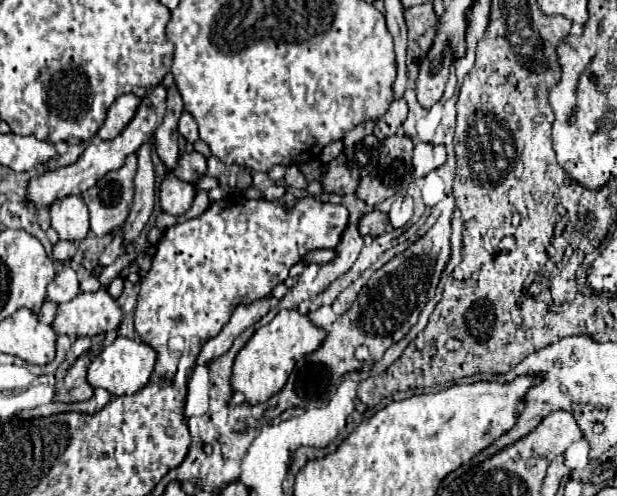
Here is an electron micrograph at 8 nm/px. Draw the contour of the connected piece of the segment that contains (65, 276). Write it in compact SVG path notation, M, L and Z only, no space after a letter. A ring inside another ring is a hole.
M65 266L55 280L47 286L47 296L49 300L61 304L61 302L69 302L79 294L79 280L75 276L75 270L71 266Z

